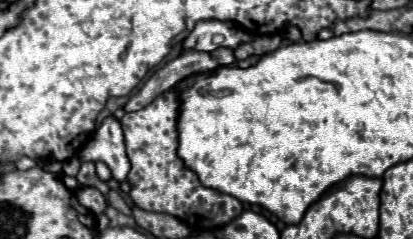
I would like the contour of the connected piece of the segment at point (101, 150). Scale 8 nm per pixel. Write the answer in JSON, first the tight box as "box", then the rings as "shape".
{"box":[79,116,131,194],"shape":[[[113,116],[103,120],[103,124],[95,130],[95,138],[85,144],[85,150],[81,150],[79,158],[93,160],[93,162],[105,162],[109,170],[113,172],[113,178],[121,184],[121,190],[125,194],[131,192],[131,184],[127,180],[131,162],[125,154],[121,124]]]}

